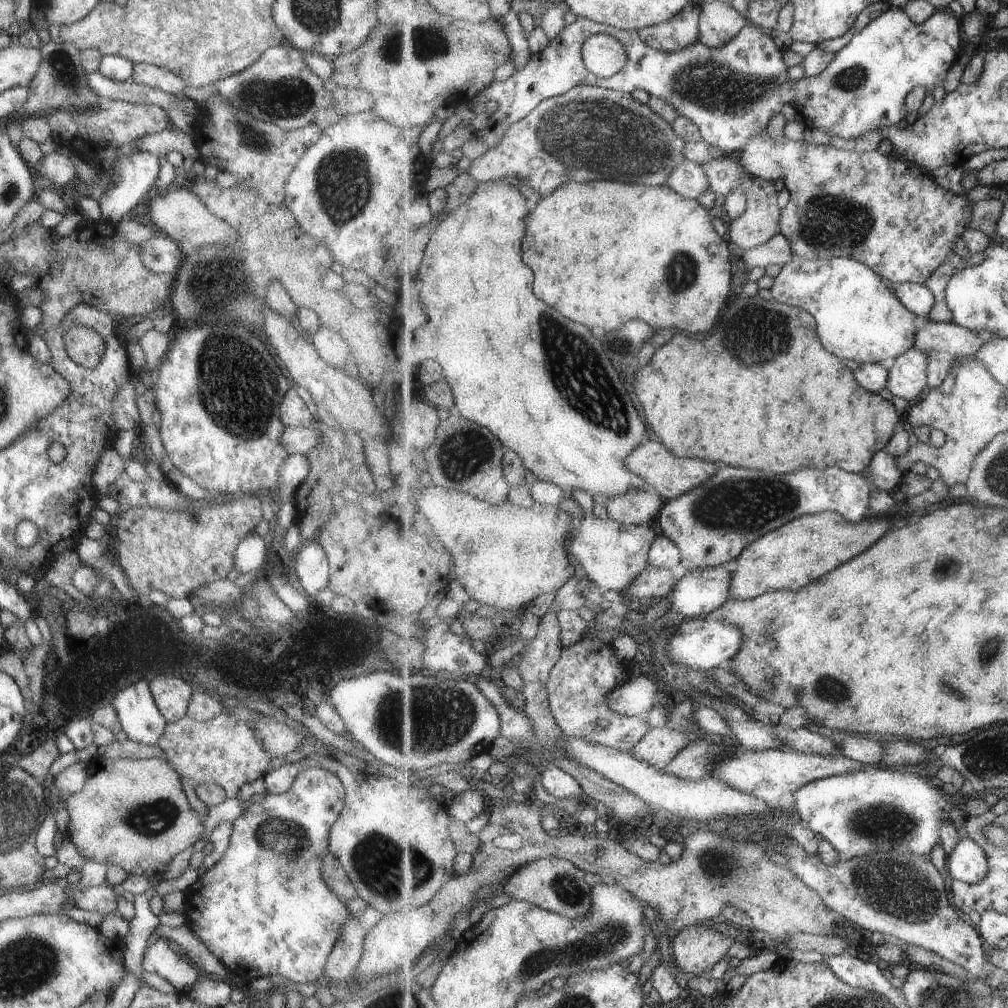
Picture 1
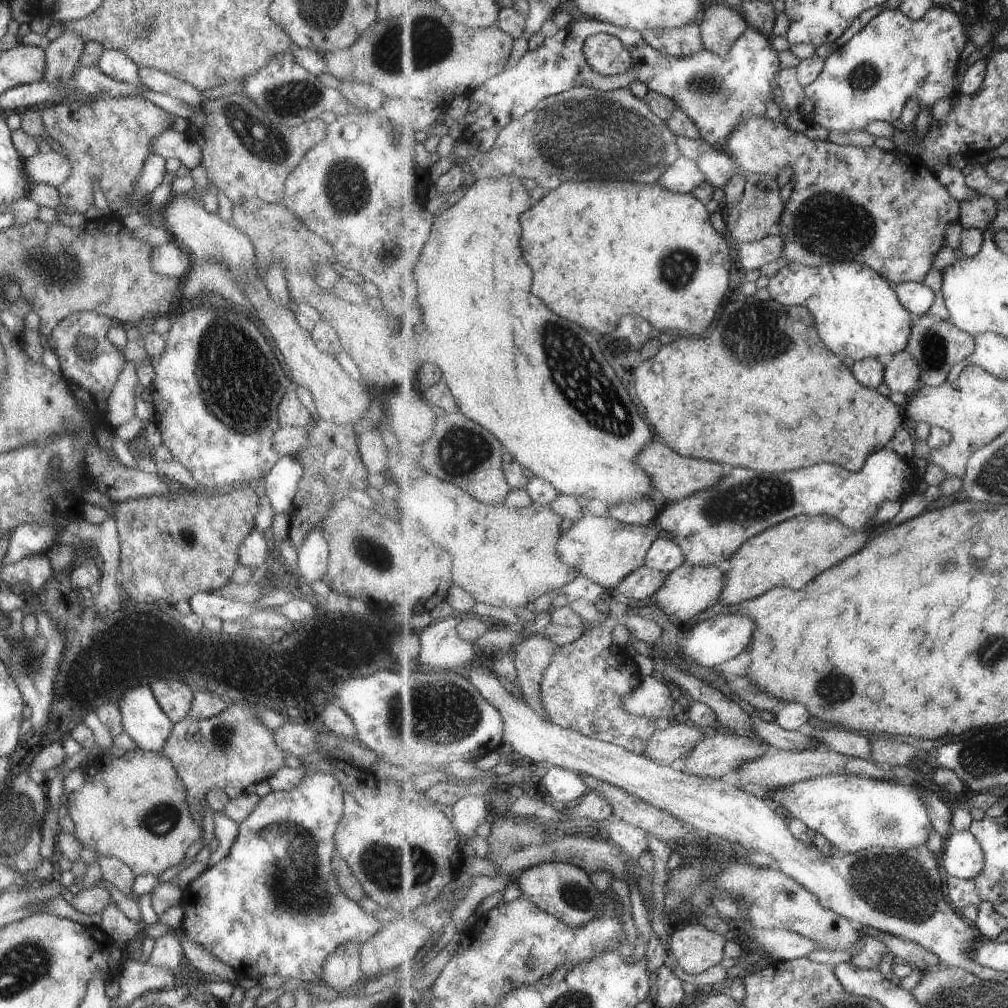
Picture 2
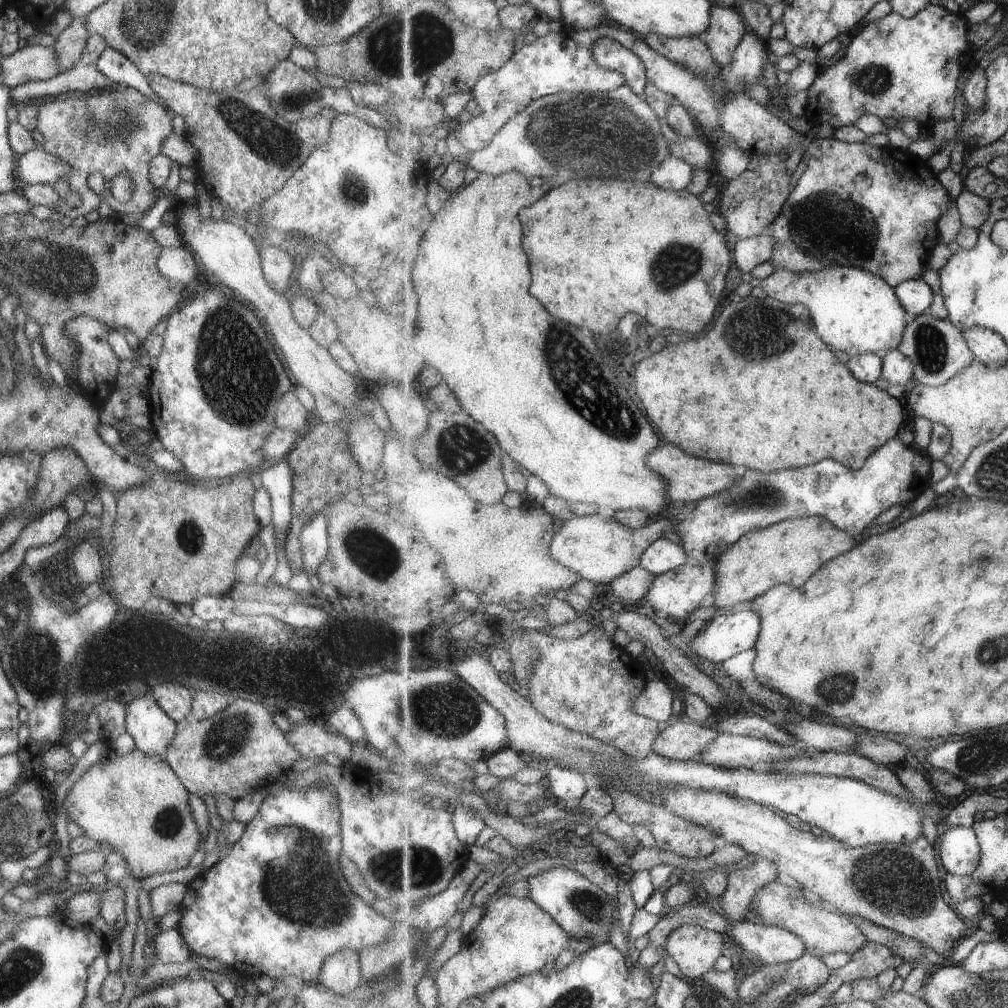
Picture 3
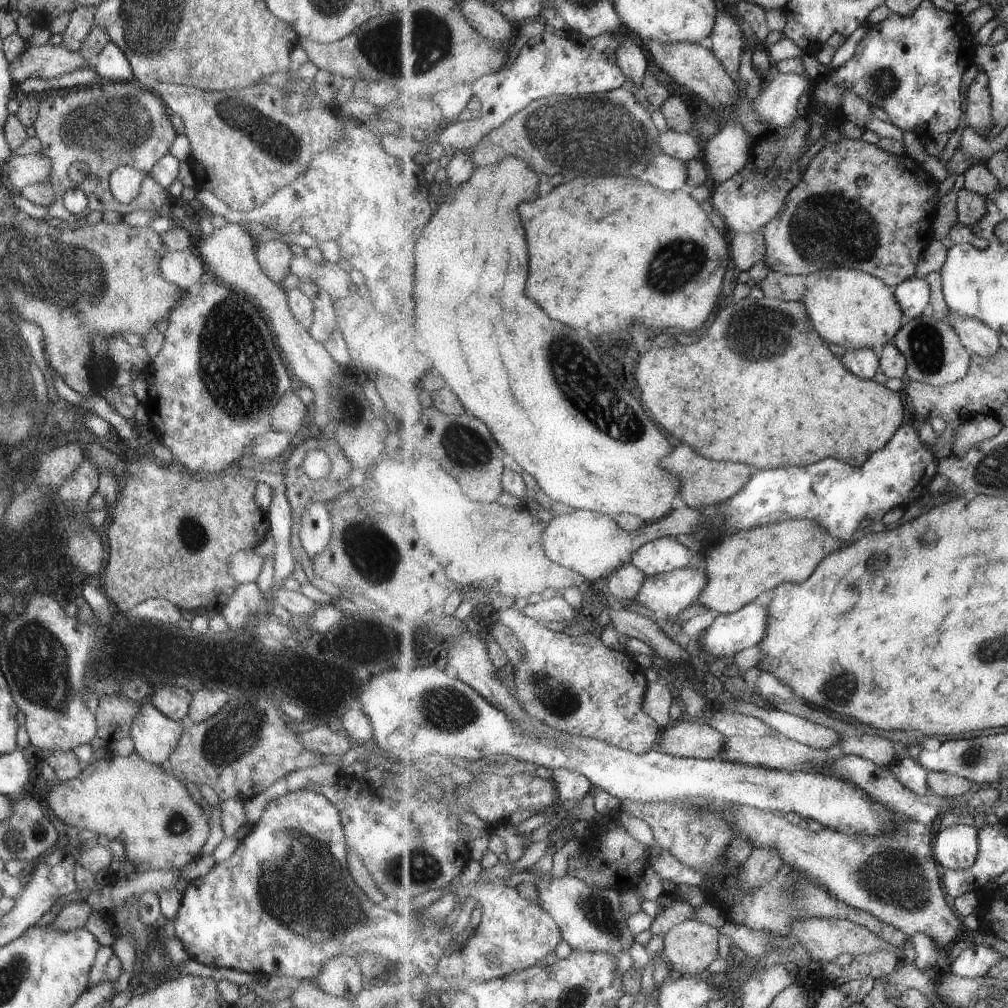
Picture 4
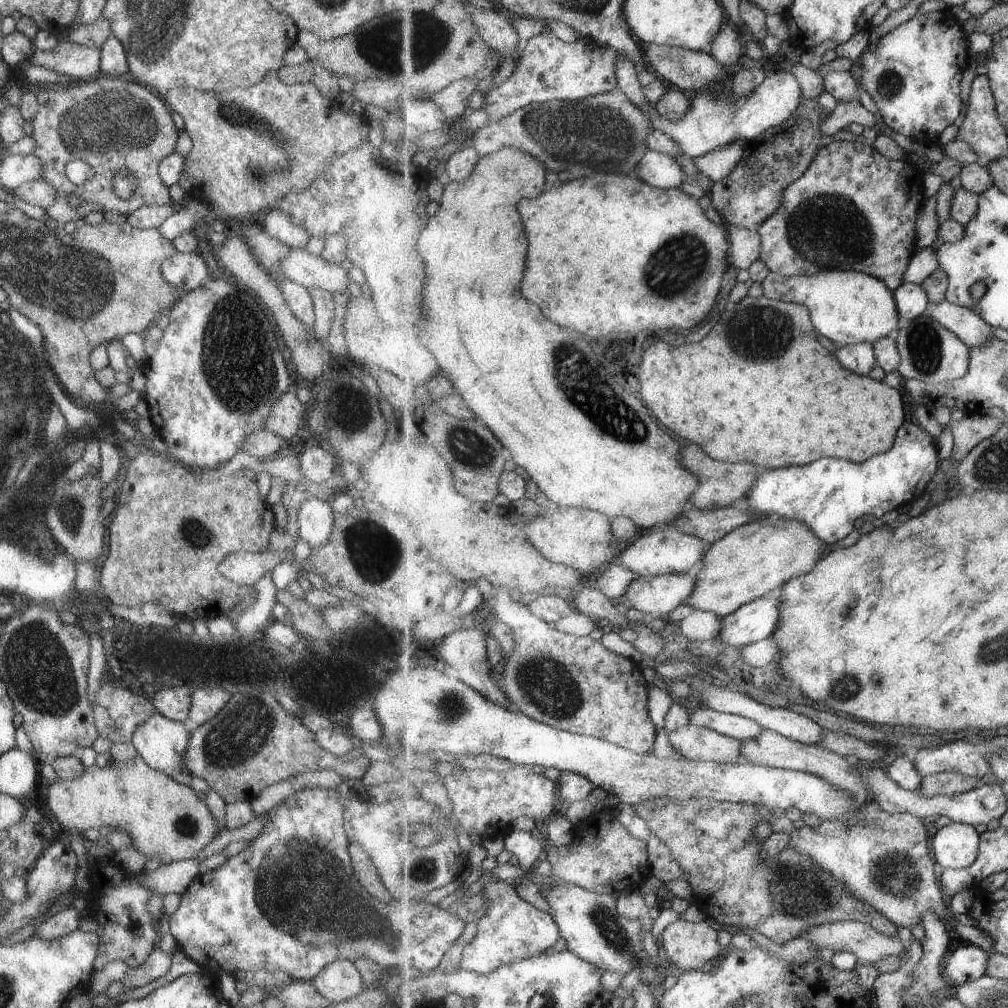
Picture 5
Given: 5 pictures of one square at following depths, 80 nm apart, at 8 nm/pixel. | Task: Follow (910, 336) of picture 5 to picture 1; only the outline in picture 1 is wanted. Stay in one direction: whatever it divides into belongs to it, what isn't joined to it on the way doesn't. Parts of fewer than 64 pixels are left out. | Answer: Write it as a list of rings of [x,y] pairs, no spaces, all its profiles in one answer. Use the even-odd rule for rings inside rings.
[[[928,320],[924,330],[919,330],[916,336],[916,346],[925,351],[928,360],[929,388],[938,389],[945,378],[949,376],[950,366],[957,357],[975,357],[981,347],[993,339],[995,334],[989,331],[974,331],[961,325],[951,323],[937,323]]]

